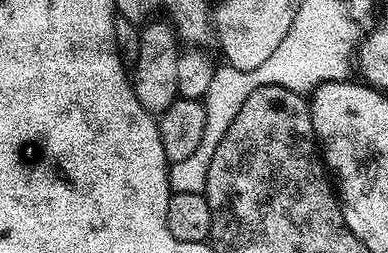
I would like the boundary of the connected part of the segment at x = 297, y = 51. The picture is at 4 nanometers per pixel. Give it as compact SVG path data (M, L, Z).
M294 23L291 29L287 29L287 37L283 37L283 42L275 48L275 53L271 53L271 57L267 57L267 61L263 61L263 65L246 71L221 65L214 70L211 85L207 88L203 100L205 124L202 136L199 137L199 145L196 146L195 153L191 153L191 157L183 157L183 161L172 164L169 169L169 186L174 192L195 194L204 192L207 169L211 165L211 157L219 141L223 141L223 133L227 133L231 121L235 121L235 113L239 113L243 101L247 101L247 97L251 97L255 89L267 85L279 85L300 95L311 93L317 88L309 79L309 39L301 36L301 27L296 27Z

